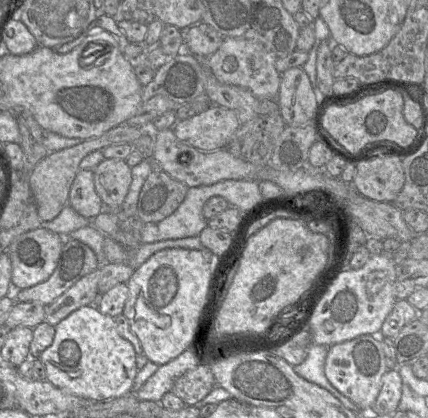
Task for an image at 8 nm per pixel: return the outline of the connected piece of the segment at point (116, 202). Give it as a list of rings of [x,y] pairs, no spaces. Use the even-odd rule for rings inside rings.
[[[104,159],[93,169],[95,190],[107,210],[119,210],[132,182],[131,167],[122,159]]]

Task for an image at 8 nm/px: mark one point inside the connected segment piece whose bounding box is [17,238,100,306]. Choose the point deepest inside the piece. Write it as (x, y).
(77, 259)

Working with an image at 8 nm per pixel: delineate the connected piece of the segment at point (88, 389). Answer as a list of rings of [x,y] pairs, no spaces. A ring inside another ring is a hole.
[[[96,305],[83,306],[55,326],[52,344],[39,356],[46,369],[46,379],[59,389],[94,401],[122,397],[132,391],[138,369],[133,345],[117,331],[114,318],[101,313]]]

